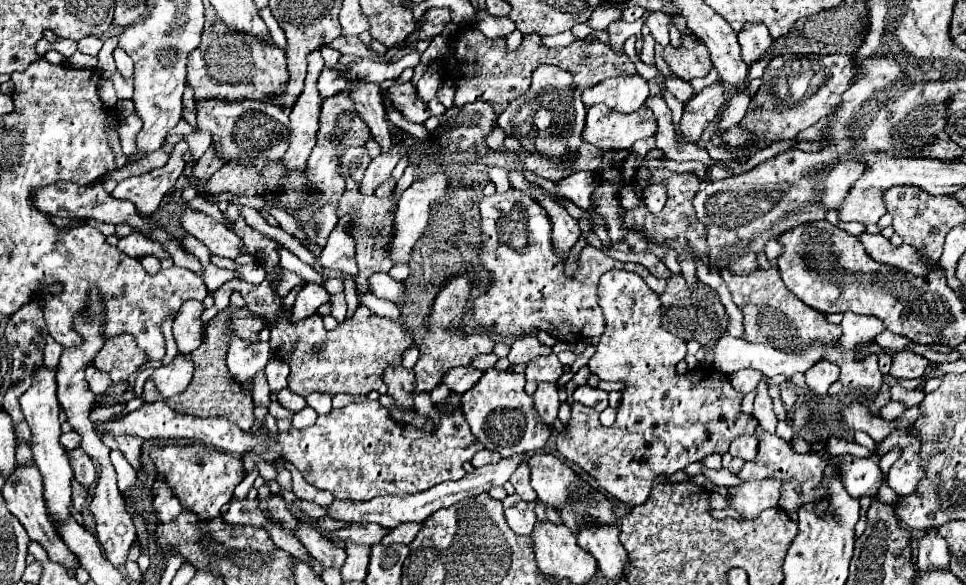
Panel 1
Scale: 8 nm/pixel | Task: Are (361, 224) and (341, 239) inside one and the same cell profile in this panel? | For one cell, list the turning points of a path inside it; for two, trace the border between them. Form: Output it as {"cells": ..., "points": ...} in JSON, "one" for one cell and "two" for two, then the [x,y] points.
{"cells":"two","points":[[339,220],[343,216],[353,216],[348,229],[354,238],[356,246],[357,276]]}

